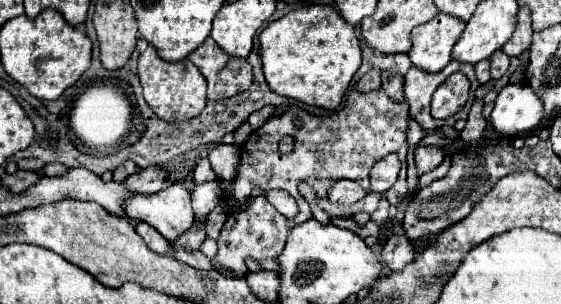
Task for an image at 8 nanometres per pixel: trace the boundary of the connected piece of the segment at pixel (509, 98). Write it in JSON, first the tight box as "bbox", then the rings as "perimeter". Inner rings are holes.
{"bbox":[489,84,541,136],"perimeter":[[[509,84],[499,92],[489,120],[503,136],[525,134],[541,124],[541,102],[527,84]]]}

